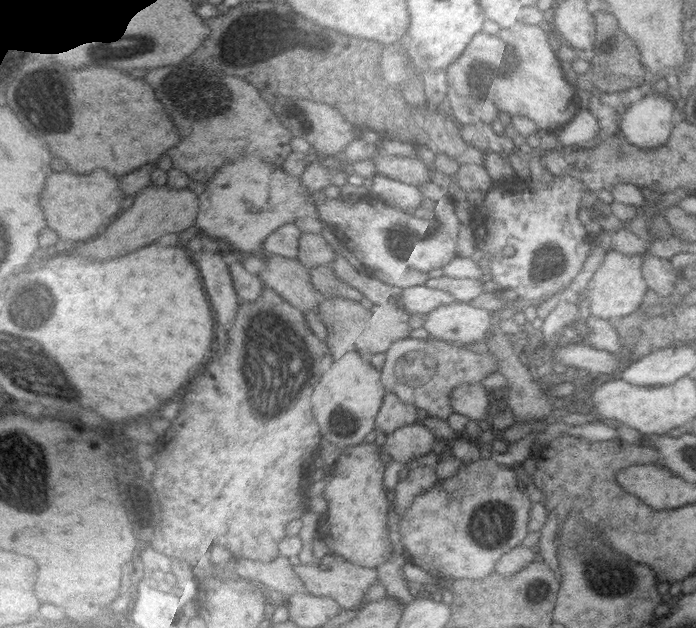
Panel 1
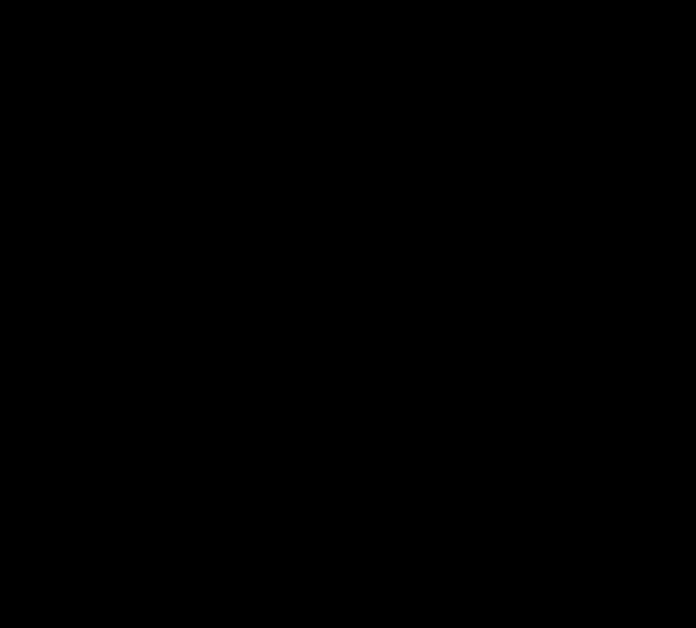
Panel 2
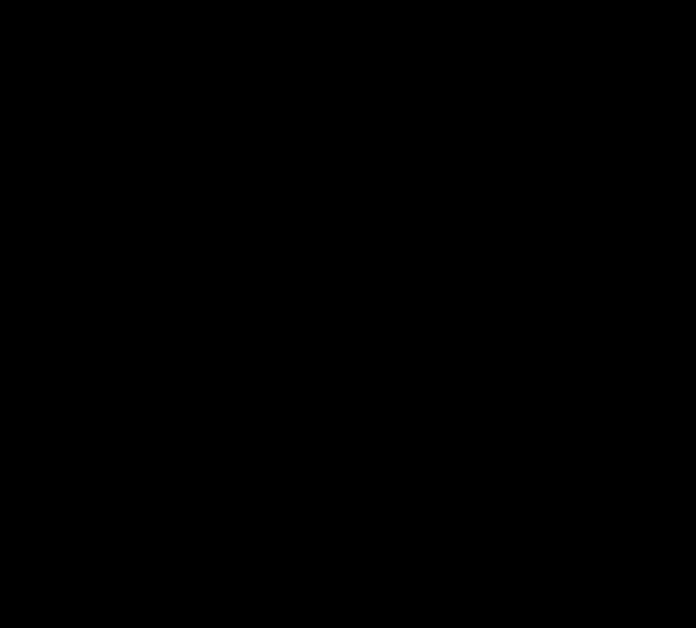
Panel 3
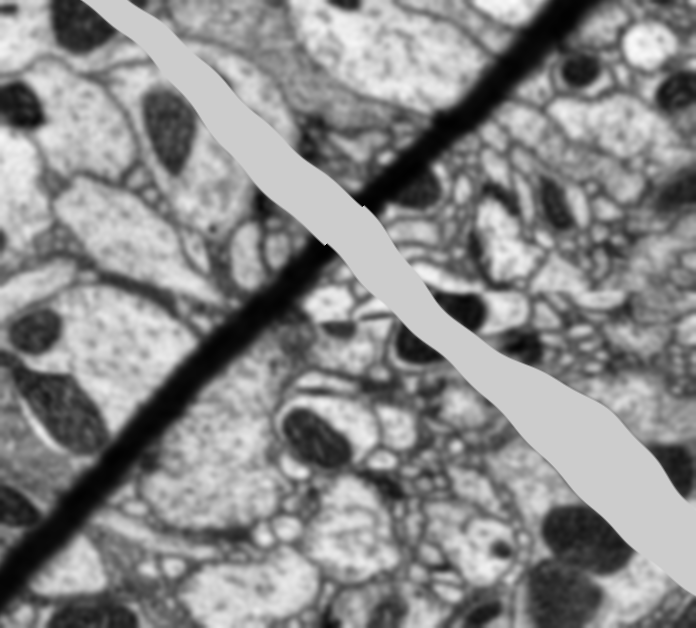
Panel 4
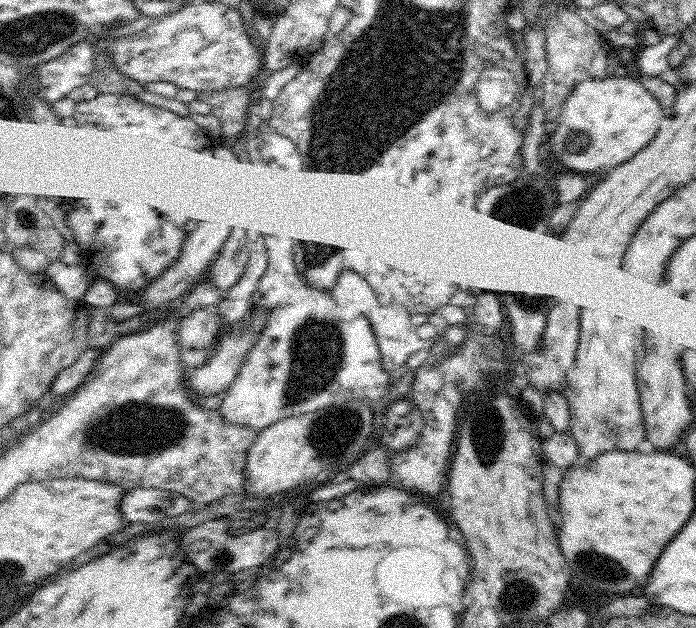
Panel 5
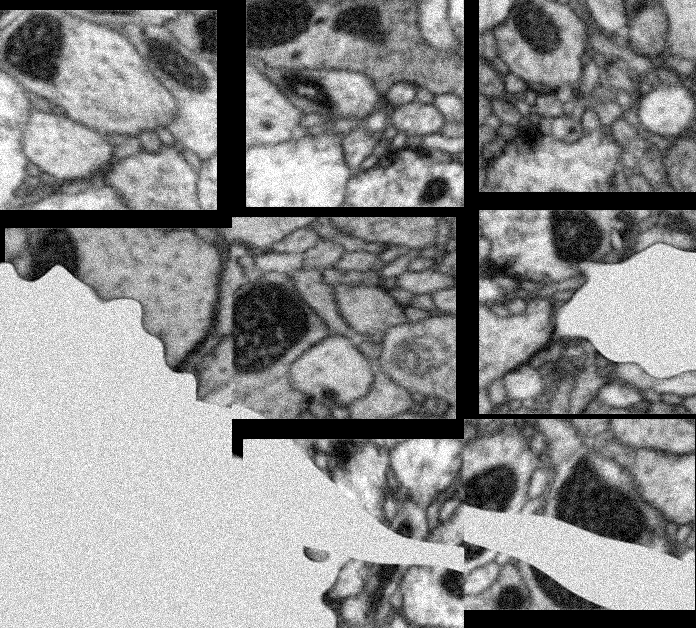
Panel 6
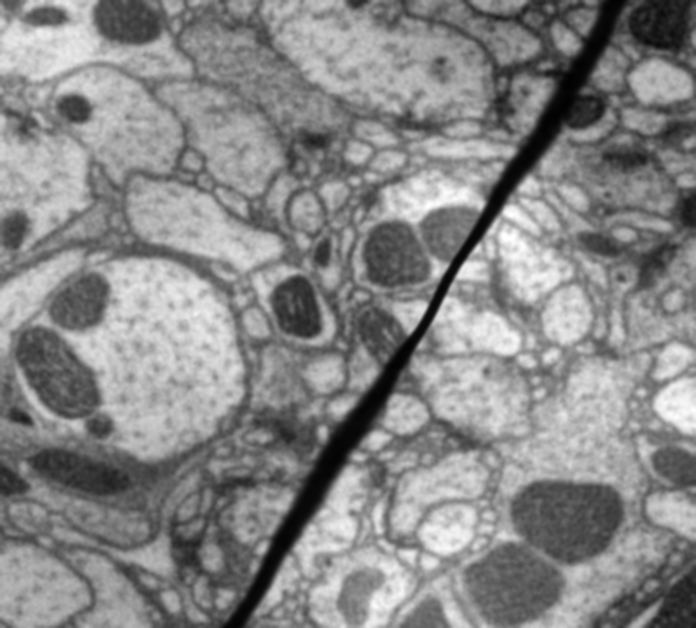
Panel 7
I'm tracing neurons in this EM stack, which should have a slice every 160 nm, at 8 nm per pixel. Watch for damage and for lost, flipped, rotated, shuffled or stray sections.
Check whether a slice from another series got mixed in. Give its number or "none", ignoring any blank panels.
5

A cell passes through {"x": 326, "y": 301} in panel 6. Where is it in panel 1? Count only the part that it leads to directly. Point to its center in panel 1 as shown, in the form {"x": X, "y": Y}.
{"x": 289, "y": 278}

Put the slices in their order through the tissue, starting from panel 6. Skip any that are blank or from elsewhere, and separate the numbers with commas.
6, 1, 4, 7

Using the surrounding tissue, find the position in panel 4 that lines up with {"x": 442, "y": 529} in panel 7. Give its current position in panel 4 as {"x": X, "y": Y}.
{"x": 479, "y": 555}

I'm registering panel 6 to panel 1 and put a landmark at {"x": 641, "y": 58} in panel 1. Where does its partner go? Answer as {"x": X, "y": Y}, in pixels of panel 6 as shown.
{"x": 664, "y": 29}

